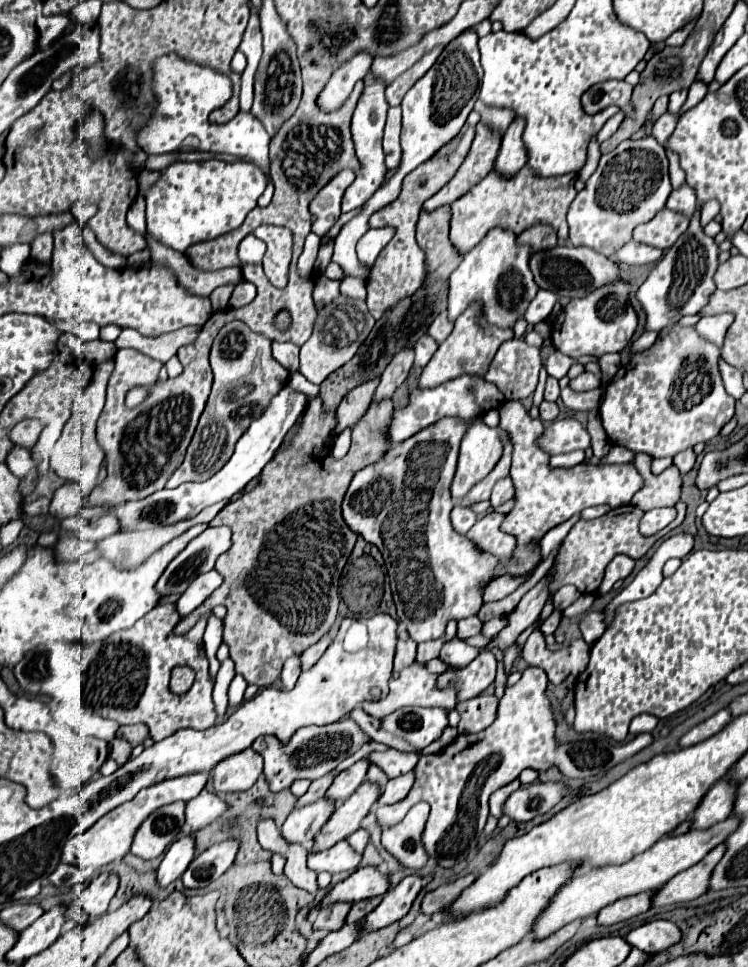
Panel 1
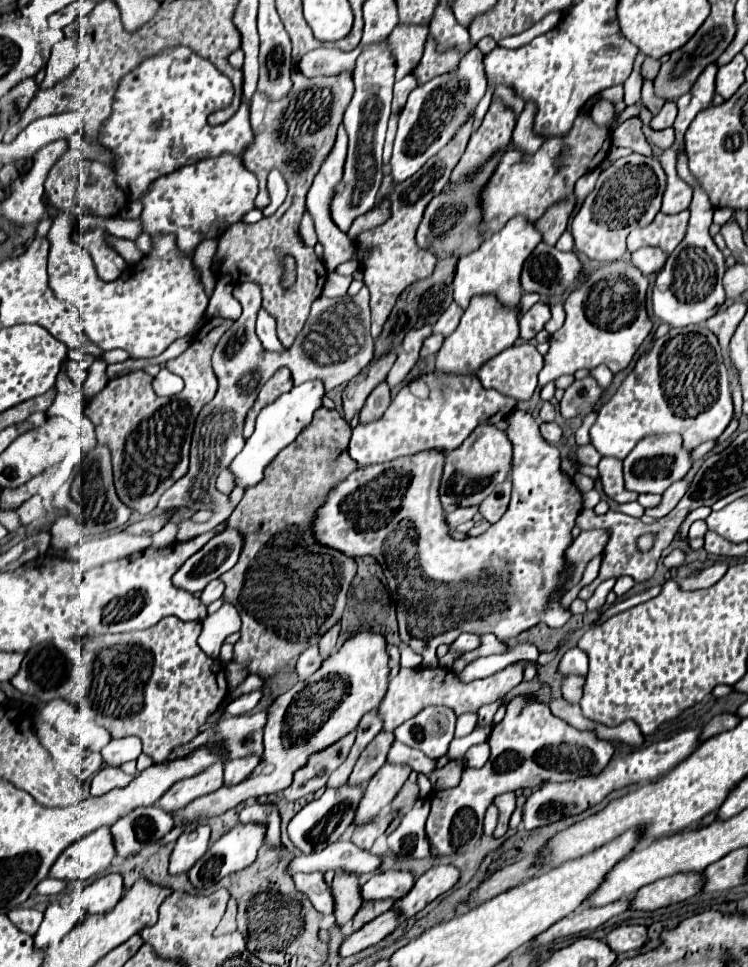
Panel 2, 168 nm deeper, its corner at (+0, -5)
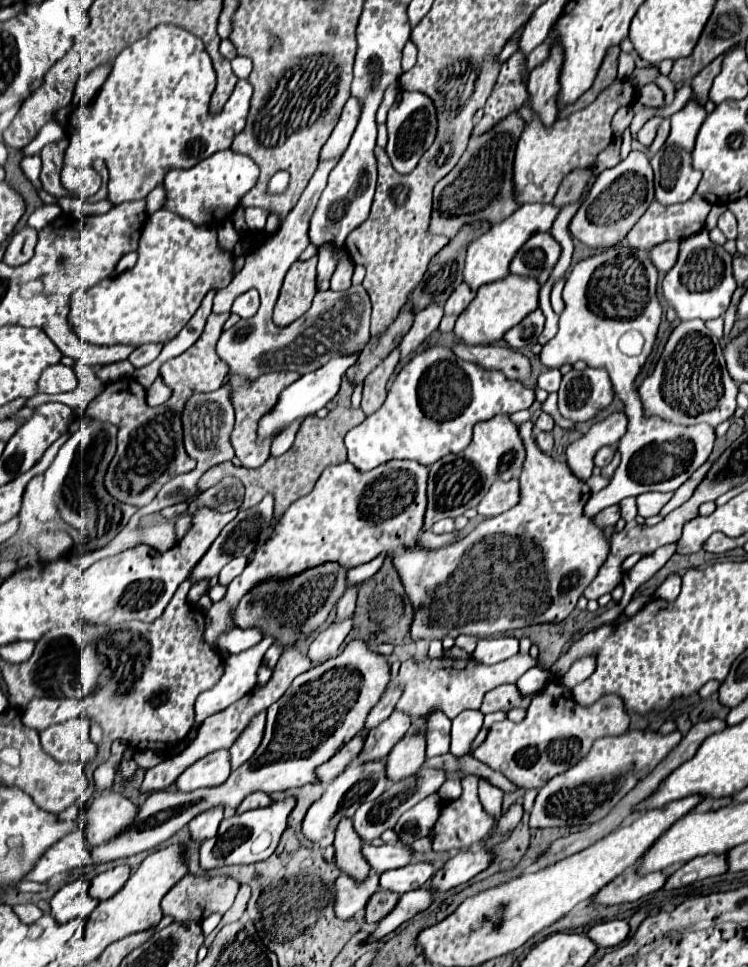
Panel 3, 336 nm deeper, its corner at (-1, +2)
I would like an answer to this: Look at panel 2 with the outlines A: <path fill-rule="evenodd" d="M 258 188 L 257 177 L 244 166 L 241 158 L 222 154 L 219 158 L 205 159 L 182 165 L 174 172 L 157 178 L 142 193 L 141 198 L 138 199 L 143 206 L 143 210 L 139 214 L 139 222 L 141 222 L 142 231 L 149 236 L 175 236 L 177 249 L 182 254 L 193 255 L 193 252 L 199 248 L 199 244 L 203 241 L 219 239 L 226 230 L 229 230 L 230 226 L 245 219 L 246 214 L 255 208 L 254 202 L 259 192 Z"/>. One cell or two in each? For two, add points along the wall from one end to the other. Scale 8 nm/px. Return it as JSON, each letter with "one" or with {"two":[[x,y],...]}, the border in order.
{"A":"one"}

